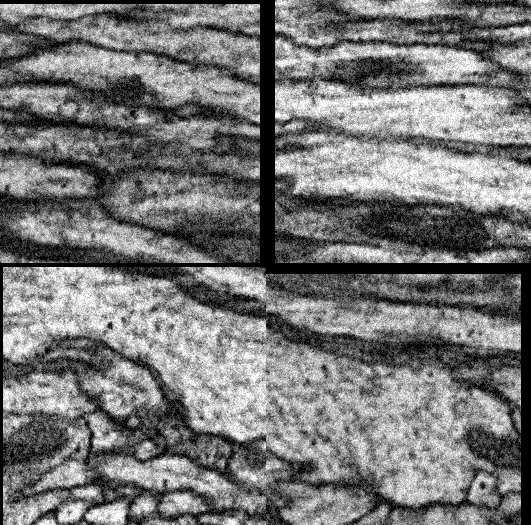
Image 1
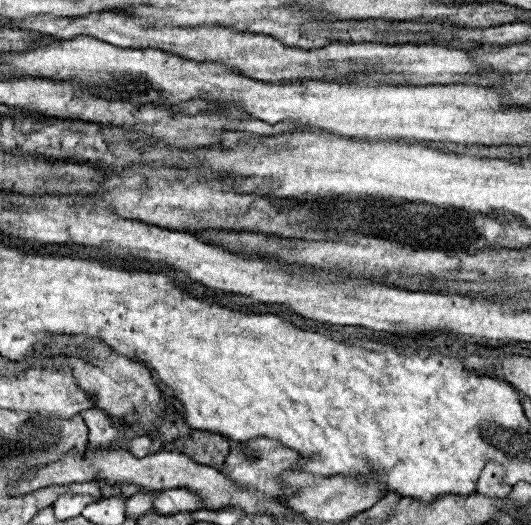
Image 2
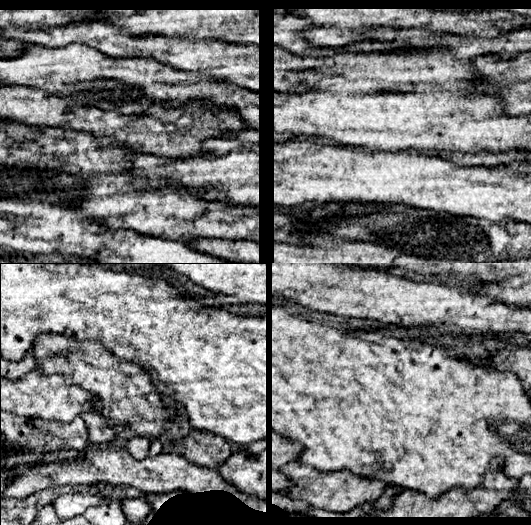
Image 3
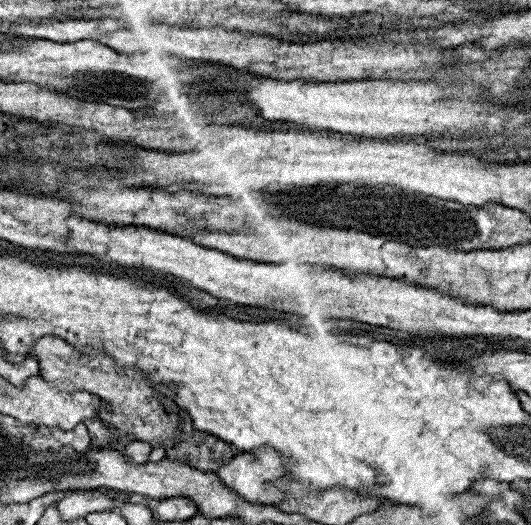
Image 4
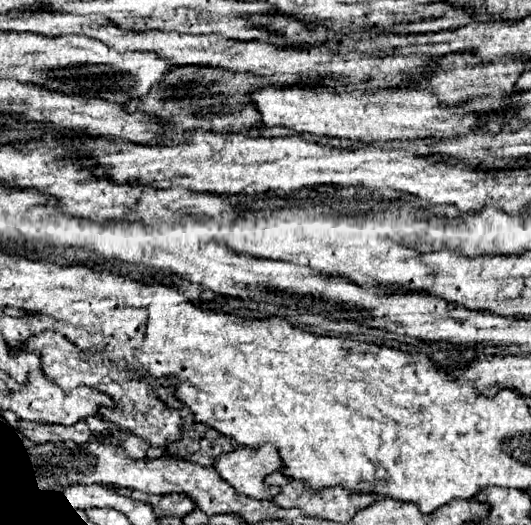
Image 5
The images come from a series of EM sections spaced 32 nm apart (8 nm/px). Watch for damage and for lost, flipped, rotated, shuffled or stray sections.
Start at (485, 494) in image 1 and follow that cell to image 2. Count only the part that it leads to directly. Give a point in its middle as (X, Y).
(491, 485)

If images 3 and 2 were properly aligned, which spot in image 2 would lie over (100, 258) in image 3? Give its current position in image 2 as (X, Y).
(107, 249)

